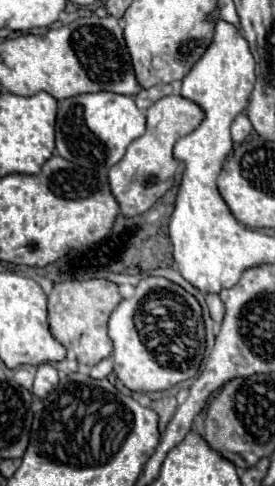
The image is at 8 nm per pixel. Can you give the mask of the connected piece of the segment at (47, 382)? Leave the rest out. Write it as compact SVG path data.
M40 364L38 372L36 372L36 380L34 380L32 392L38 398L46 398L48 394L52 394L52 390L56 390L56 382L58 382L56 368L52 364Z

